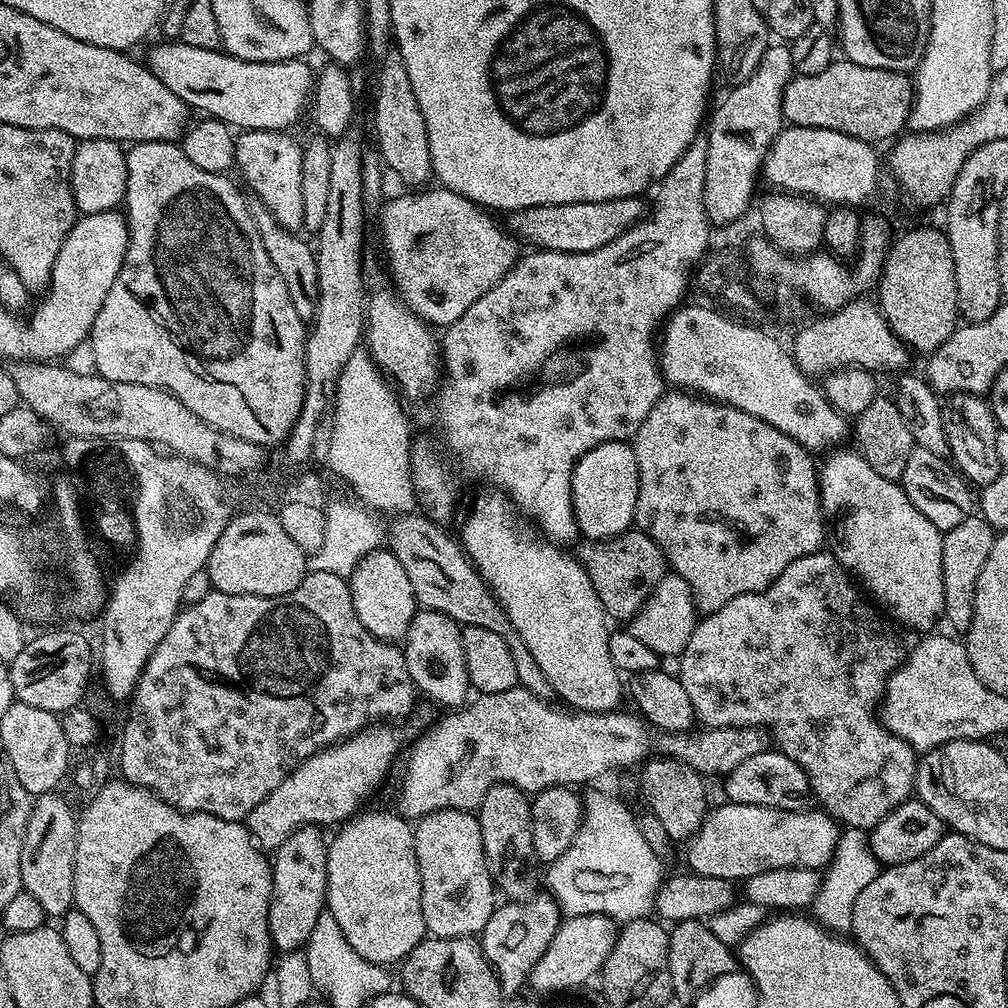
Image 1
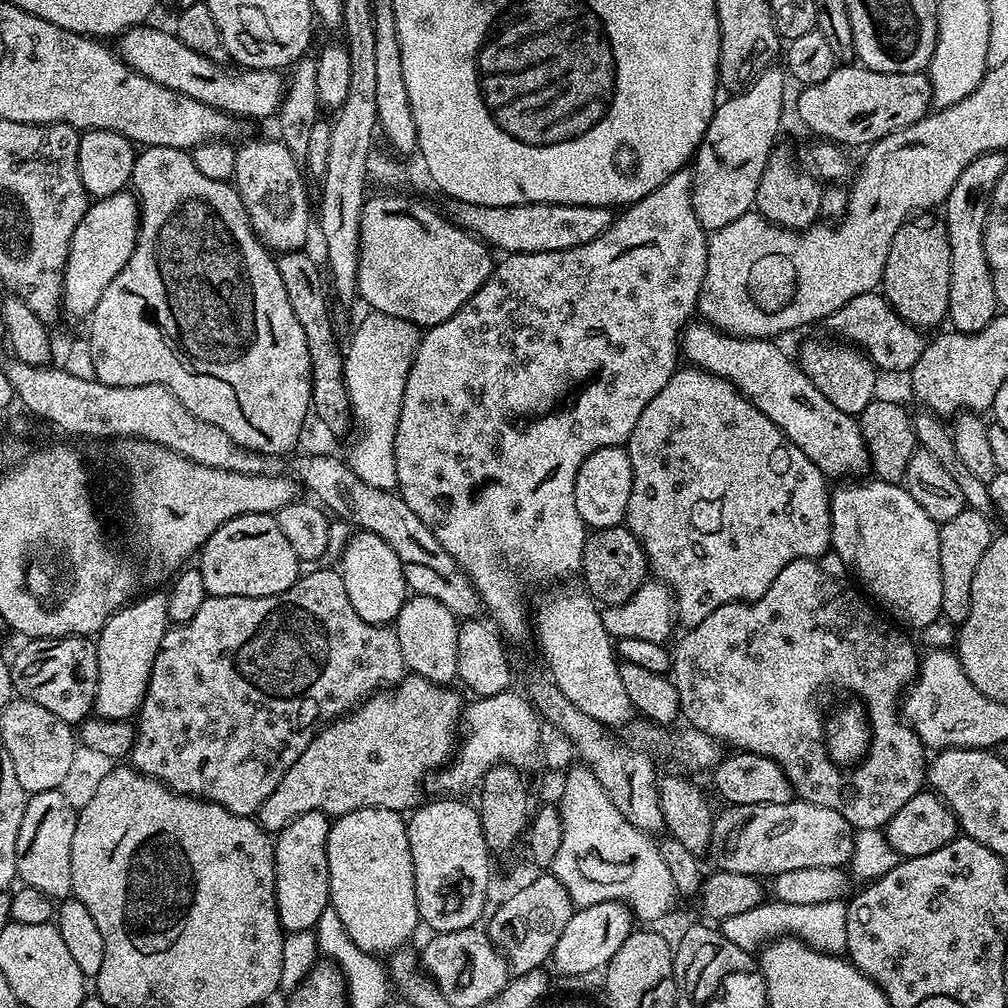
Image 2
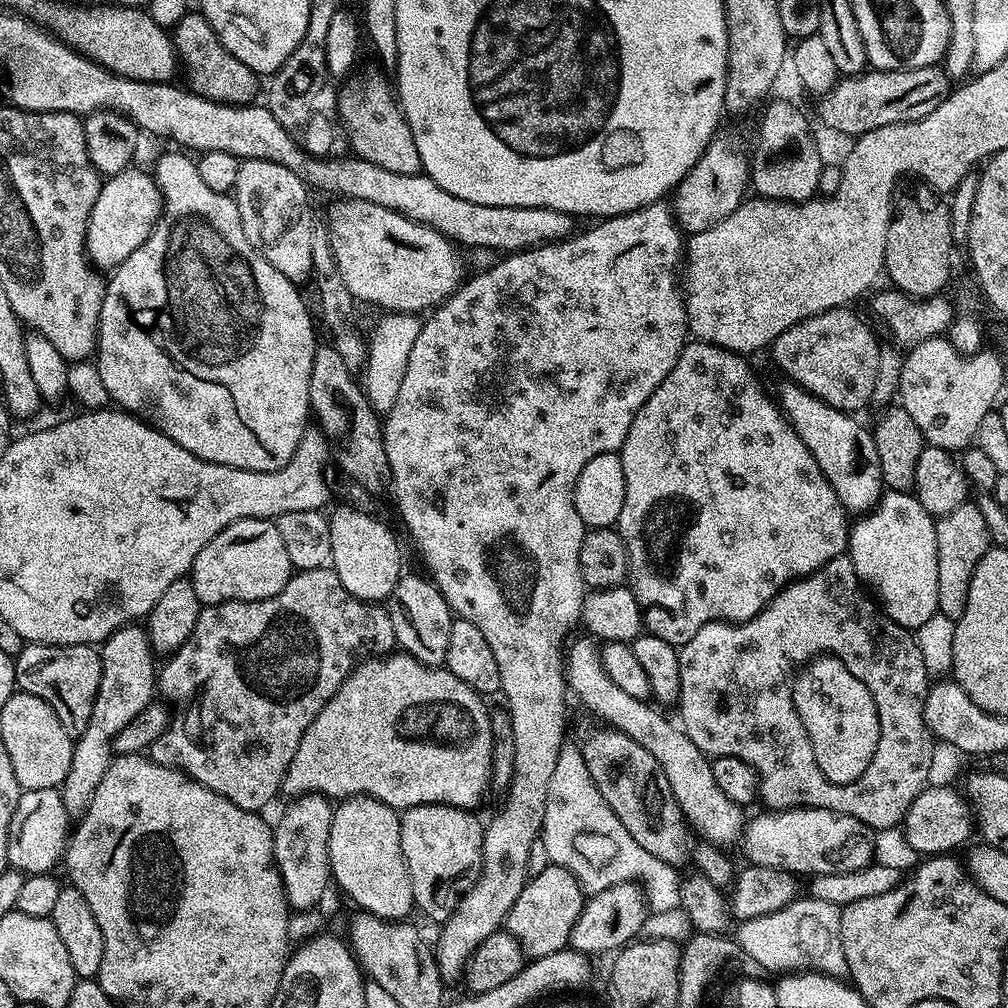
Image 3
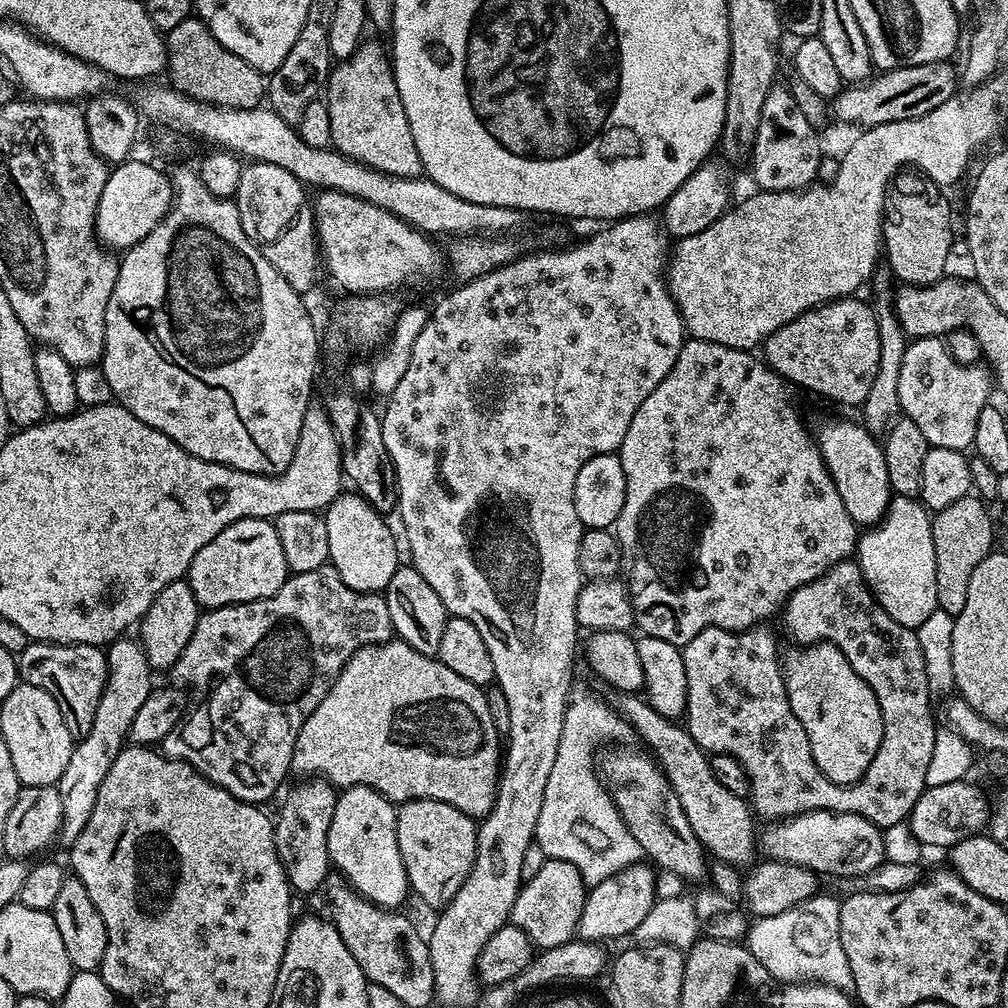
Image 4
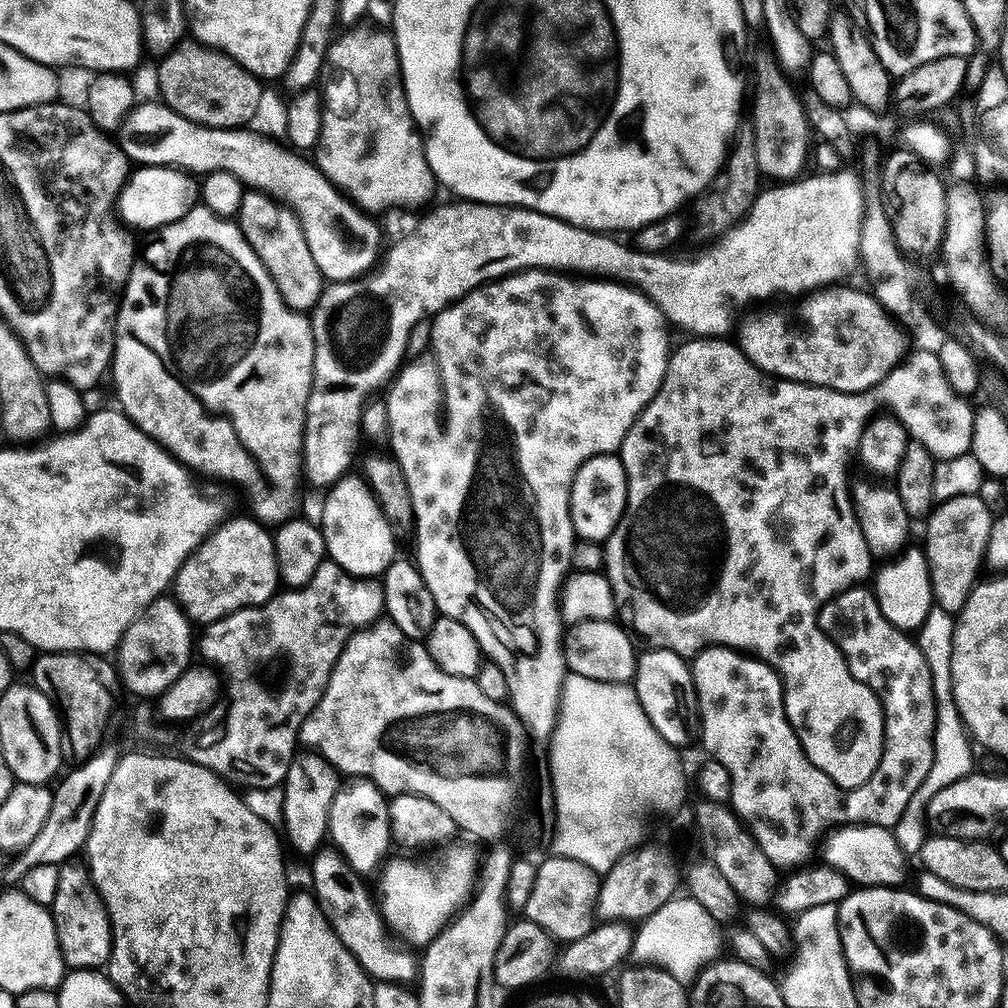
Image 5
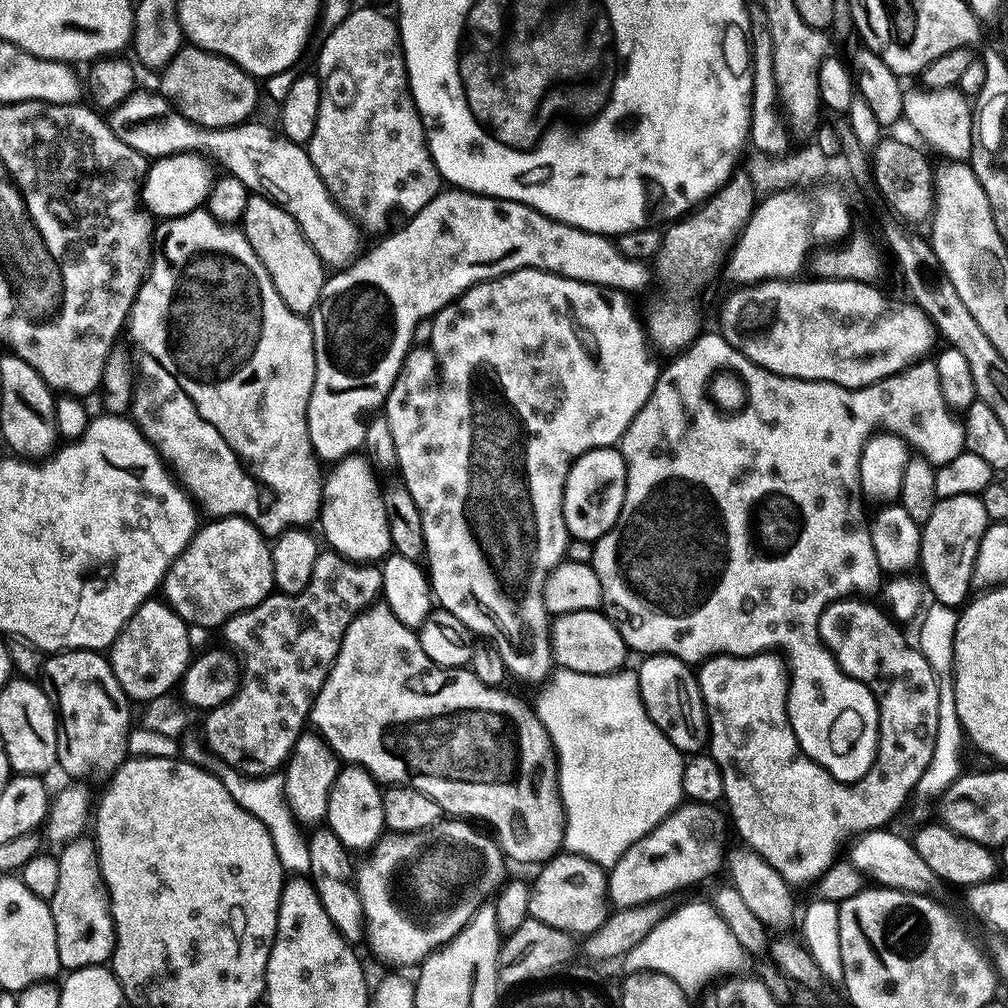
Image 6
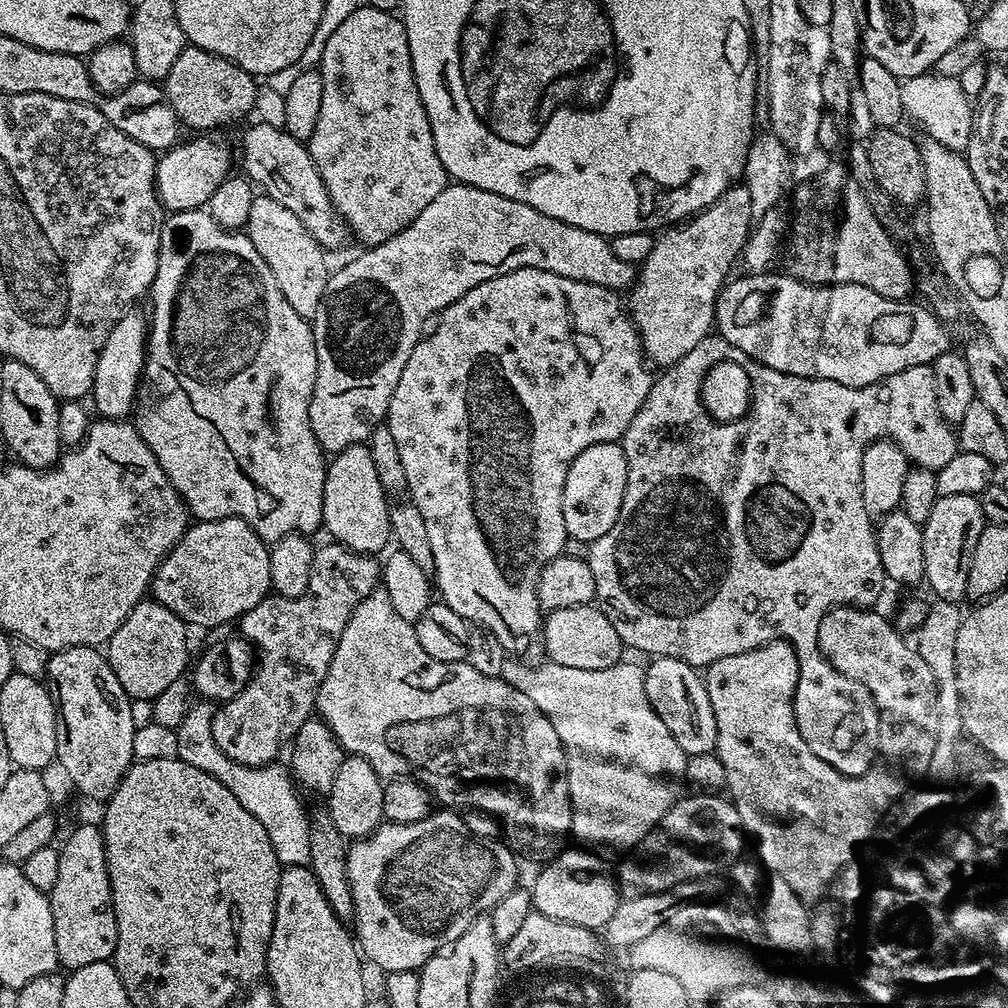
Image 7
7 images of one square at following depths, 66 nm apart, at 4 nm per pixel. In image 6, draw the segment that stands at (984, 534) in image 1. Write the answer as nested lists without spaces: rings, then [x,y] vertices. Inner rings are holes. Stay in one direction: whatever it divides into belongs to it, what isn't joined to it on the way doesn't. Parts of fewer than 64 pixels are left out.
[[[958,494],[937,499],[934,514],[930,514],[920,530],[918,559],[918,568],[924,571],[923,583],[935,603],[959,609],[969,599],[973,591],[974,562],[989,523],[986,506],[982,506],[979,495]]]

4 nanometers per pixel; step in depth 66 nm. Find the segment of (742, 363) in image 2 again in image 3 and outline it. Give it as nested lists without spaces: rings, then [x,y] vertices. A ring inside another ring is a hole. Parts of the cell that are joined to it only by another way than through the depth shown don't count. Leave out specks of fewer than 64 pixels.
[[[791,382],[781,386],[778,407],[798,438],[802,438],[814,462],[818,462],[818,470],[822,470],[826,482],[830,482],[834,494],[849,513],[864,514],[880,503],[886,489],[882,466],[878,463],[878,446],[874,446],[871,431],[867,427],[864,429],[855,415],[840,412]]]

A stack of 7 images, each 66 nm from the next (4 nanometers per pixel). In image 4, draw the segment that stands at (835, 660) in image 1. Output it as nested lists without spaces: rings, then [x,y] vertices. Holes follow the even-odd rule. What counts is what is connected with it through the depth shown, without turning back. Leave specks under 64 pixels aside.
[[[851,559],[835,564],[829,572],[823,572],[814,582],[792,593],[784,603],[783,616],[784,628],[797,640],[797,645],[811,646],[821,642],[833,644],[842,650],[847,660],[851,660],[852,669],[864,679],[870,690],[874,690],[884,723],[884,737],[864,777],[855,784],[832,784],[830,778],[818,770],[806,730],[802,730],[802,722],[798,722],[798,718],[794,718],[794,710],[790,710],[782,675],[782,660],[779,655],[776,657],[776,640],[764,626],[746,628],[742,632],[707,628],[683,645],[688,733],[705,753],[732,756],[743,766],[748,775],[750,807],[764,822],[785,821],[804,812],[830,811],[860,815],[881,830],[903,825],[914,810],[914,802],[918,802],[926,788],[926,769],[930,767],[930,758],[934,755],[938,731],[936,720],[932,717],[934,696],[928,690],[926,662],[922,662],[922,650],[918,646],[915,631],[894,622],[894,618],[882,610],[864,583],[860,565]]]

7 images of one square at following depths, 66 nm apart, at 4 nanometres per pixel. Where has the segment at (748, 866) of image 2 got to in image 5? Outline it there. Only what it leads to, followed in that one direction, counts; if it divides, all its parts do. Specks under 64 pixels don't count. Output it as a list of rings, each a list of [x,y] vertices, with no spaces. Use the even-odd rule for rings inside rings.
[[[876,824],[841,825],[831,829],[824,842],[823,863],[828,867],[838,869],[847,879],[859,887],[893,887],[903,883],[904,863],[906,857],[897,845],[895,835],[886,834],[886,830]]]

